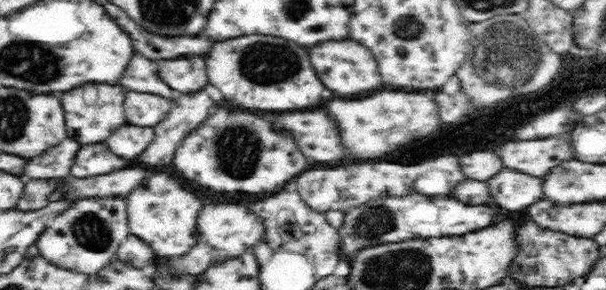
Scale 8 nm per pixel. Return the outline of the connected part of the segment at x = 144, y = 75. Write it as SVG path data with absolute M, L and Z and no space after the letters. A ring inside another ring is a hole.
M135 55L131 61L131 69L127 69L123 81L127 89L141 91L141 93L155 93L167 99L177 99L181 93L175 93L169 85L165 85L157 75L157 63L149 61L141 55Z

